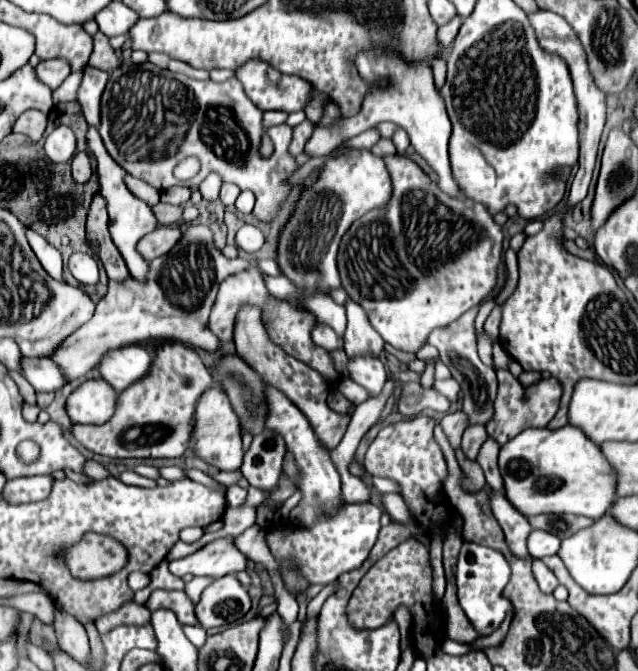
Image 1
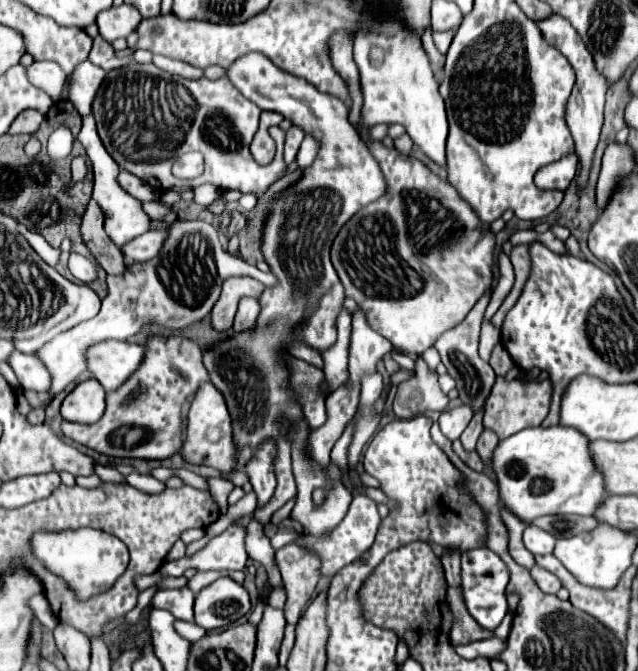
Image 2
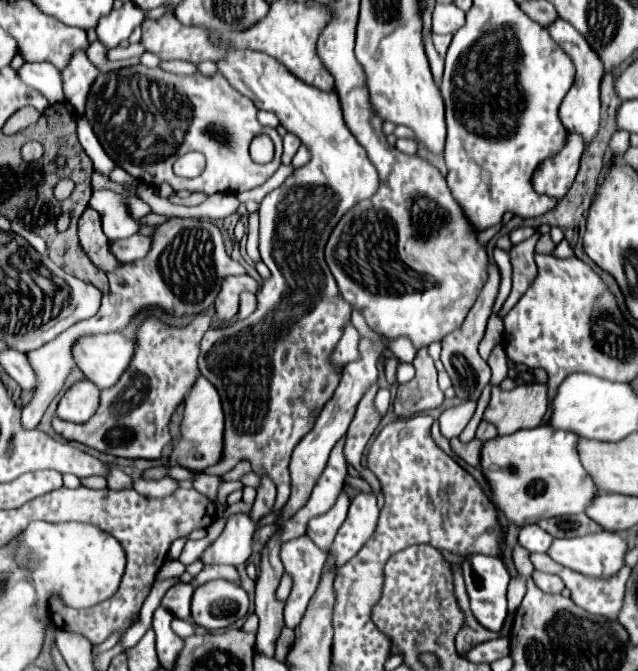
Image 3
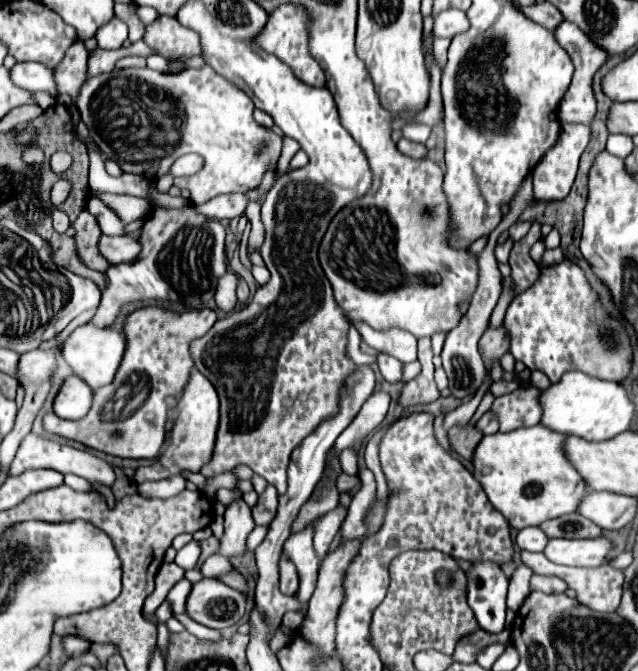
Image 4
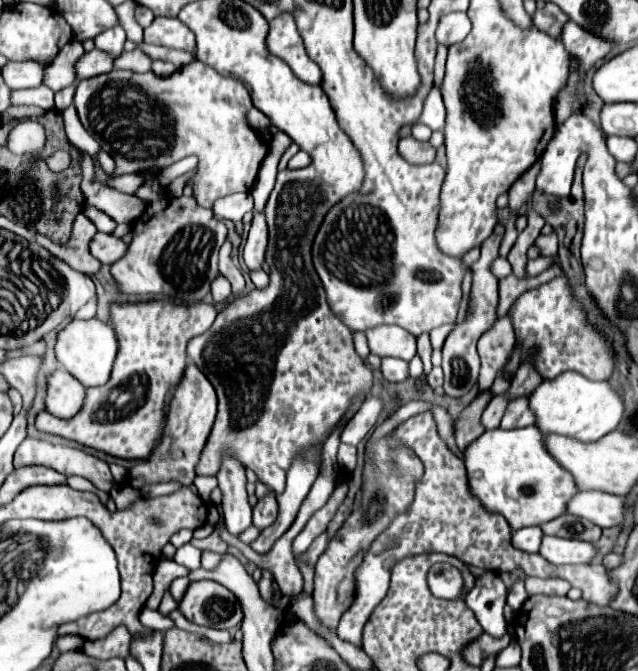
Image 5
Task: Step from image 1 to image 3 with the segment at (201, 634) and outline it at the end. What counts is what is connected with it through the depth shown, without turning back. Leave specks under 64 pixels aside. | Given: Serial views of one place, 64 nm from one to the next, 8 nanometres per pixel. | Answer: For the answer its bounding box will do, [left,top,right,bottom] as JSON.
[170,618,194,638]

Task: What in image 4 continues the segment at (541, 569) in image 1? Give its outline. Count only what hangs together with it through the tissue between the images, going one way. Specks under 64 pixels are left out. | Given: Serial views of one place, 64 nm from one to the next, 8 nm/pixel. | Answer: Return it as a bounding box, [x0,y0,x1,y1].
[530,574,566,594]

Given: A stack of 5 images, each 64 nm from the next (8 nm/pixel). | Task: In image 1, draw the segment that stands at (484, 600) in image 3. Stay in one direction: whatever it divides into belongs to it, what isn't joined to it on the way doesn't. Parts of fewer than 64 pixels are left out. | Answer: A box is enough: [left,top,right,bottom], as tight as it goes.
[456,542,512,636]

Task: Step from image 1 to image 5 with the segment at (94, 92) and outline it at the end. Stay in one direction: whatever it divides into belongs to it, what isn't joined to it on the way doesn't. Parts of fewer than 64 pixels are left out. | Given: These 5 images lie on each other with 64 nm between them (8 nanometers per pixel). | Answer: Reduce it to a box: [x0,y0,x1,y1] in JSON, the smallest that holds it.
[42,40,84,92]

